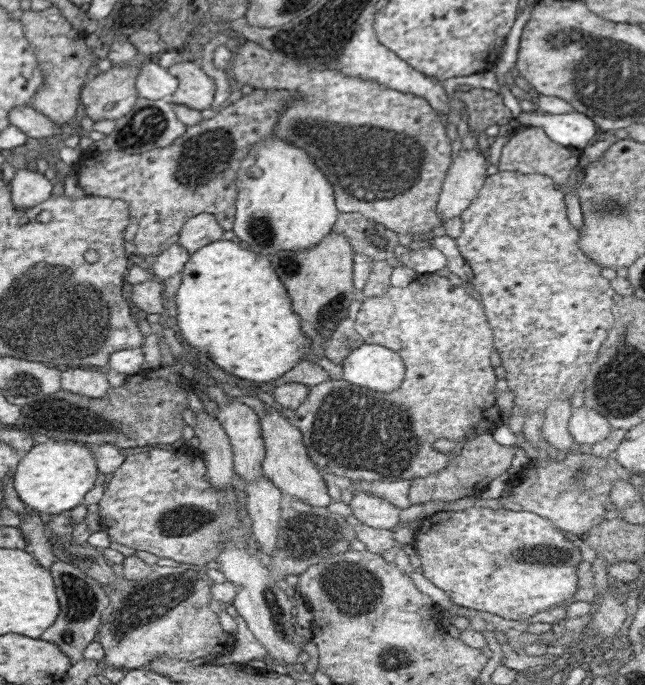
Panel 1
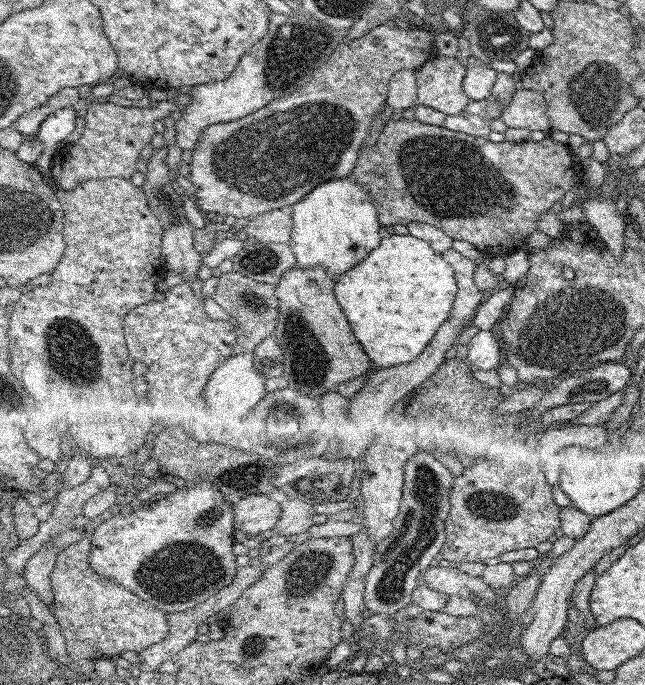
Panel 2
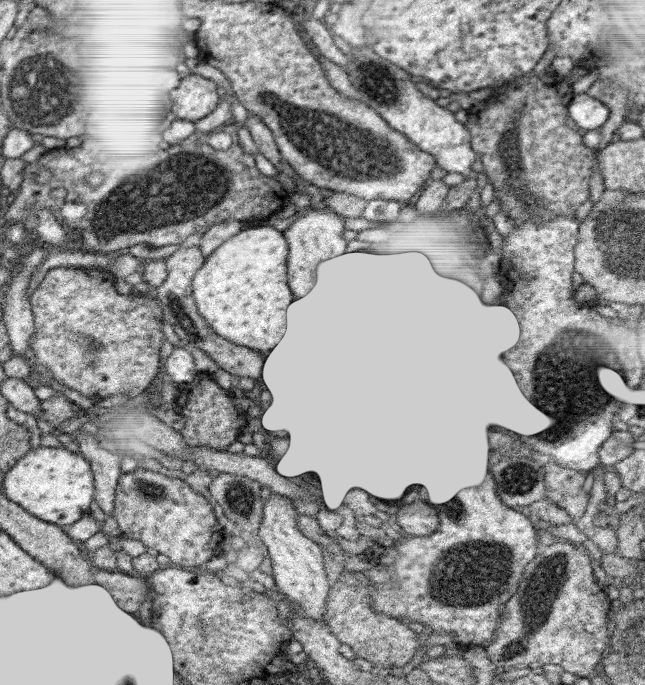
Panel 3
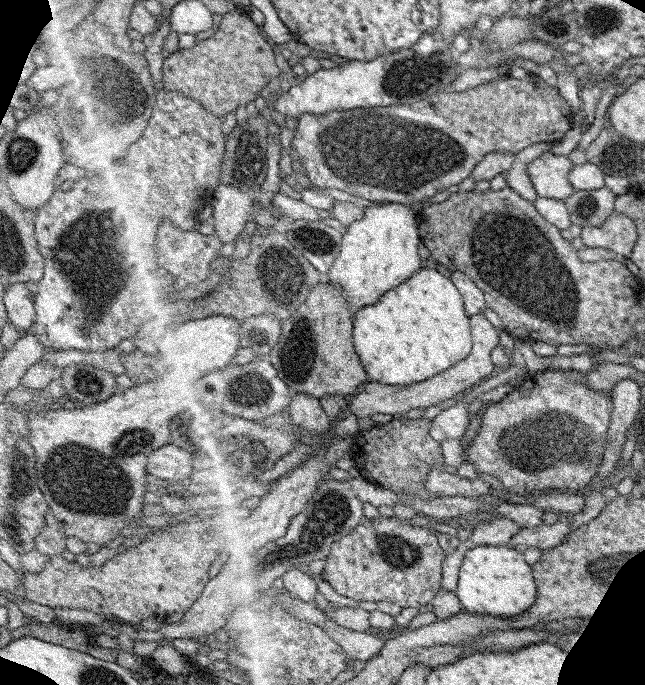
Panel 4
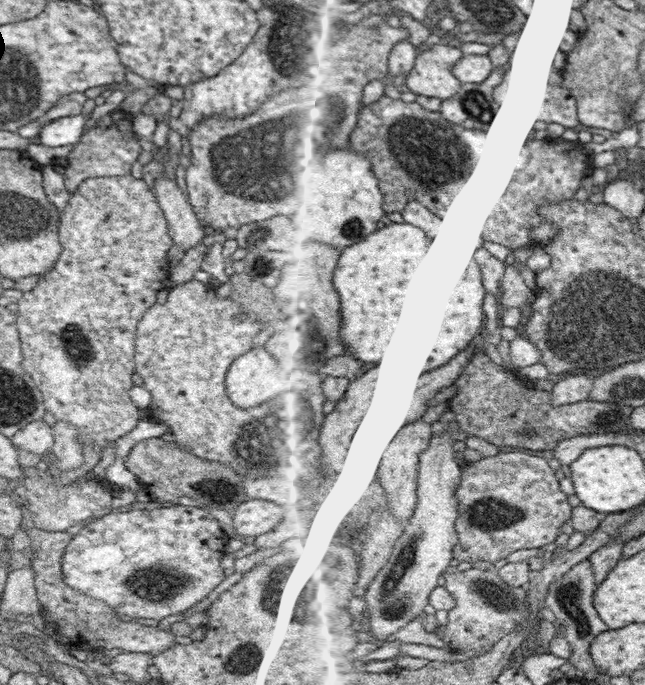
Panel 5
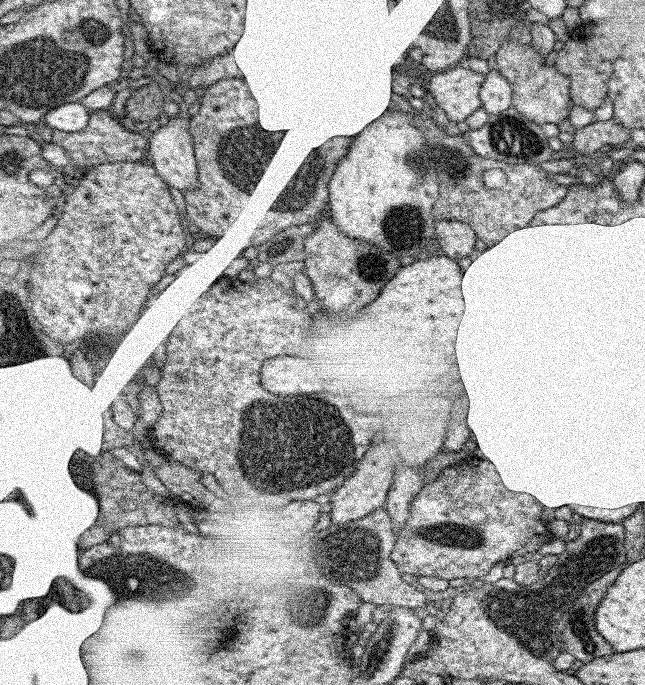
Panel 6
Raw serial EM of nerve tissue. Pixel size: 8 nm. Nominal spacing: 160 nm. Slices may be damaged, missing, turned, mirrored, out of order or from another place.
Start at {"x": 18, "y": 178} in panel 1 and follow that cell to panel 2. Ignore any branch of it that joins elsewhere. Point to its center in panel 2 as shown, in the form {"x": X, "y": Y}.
{"x": 610, "y": 228}

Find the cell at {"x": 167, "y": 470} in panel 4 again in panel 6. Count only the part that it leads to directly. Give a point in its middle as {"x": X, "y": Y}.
{"x": 296, "y": 520}

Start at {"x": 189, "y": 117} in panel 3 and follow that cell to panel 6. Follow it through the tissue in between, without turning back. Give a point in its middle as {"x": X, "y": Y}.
{"x": 458, "y": 92}

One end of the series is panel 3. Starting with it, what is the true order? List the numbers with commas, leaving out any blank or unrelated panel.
3, 4, 2, 5, 1, 6

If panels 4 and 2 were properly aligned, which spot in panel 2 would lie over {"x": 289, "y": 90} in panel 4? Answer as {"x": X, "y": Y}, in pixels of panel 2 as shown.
{"x": 172, "y": 139}

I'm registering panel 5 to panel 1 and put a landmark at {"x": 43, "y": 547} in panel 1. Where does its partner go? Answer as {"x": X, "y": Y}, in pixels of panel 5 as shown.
{"x": 617, "y": 546}

